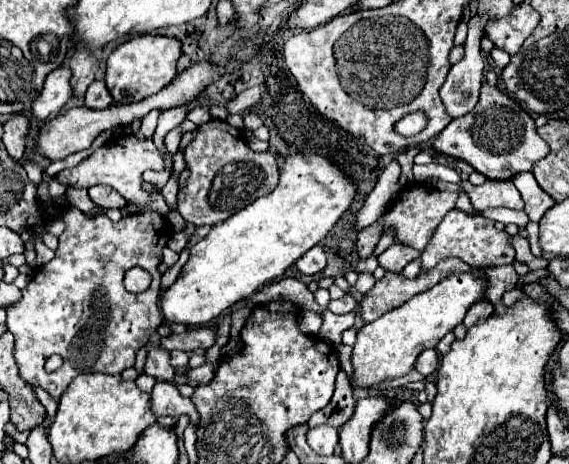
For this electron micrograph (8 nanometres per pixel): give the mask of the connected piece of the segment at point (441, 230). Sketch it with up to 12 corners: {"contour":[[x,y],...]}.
{"contour":[[454,208],[420,254],[422,270],[456,256],[472,268],[514,262],[510,234]]}

